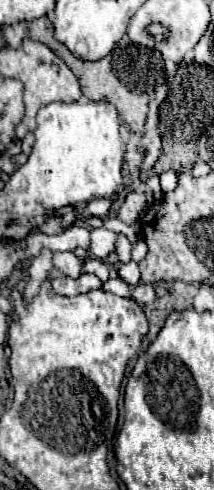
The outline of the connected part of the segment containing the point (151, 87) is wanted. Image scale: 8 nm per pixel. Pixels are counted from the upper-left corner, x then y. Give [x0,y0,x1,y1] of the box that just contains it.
[30,16,162,134]

